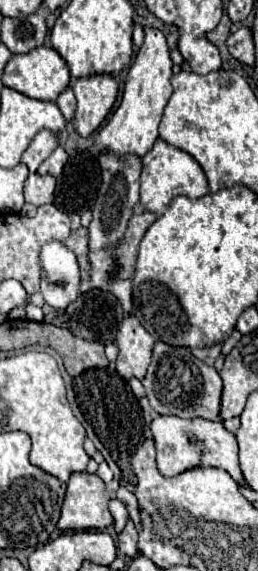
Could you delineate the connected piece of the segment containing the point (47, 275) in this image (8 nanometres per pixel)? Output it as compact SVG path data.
M51 241L39 251L41 259L41 293L53 309L65 309L79 297L81 271L77 255L65 243Z

